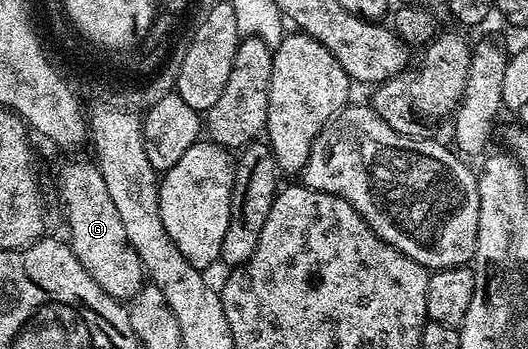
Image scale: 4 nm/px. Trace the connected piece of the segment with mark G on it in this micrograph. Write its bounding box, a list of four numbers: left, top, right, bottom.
[58,160,144,300]

